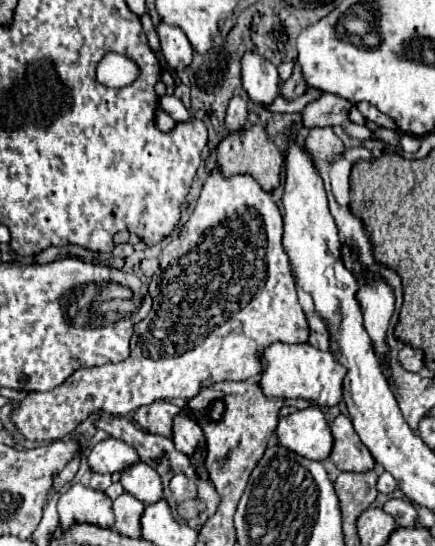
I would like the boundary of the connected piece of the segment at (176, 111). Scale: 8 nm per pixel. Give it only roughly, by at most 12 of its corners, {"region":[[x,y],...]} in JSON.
{"region":[[162,96],[160,108],[174,122],[188,122],[192,114],[176,96]]}

